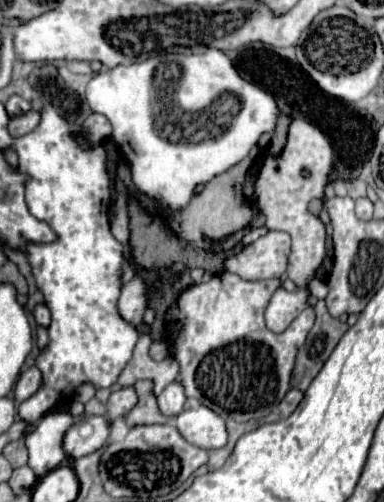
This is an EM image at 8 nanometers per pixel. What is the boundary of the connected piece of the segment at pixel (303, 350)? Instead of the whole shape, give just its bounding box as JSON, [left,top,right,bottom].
[291,301,347,391]

